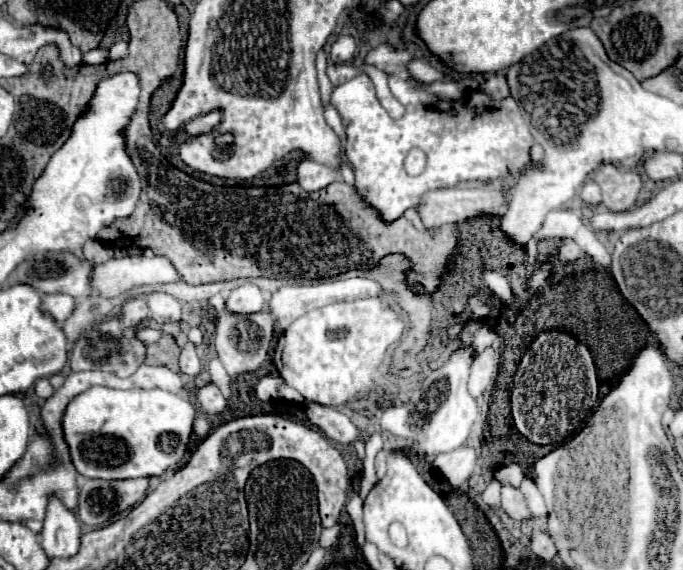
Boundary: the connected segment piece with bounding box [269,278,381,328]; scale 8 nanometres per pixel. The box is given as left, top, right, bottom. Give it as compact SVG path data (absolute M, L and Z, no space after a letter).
M349 278L349 280L337 280L337 282L315 282L309 286L281 286L277 292L273 292L271 300L269 300L269 310L275 316L279 328L287 328L293 320L297 320L299 316L303 316L305 312L313 310L313 308L321 308L325 304L331 302L341 302L341 300L357 300L357 298L371 298L371 296L379 296L381 288L377 282L367 280L367 278Z

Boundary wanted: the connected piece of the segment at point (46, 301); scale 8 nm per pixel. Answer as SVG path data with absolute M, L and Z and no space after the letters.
M45 294L43 296L43 310L49 312L59 324L63 324L73 312L75 300L65 294Z

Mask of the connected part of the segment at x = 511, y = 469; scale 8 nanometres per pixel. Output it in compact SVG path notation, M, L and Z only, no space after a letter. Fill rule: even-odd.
M507 464L507 466L503 466L503 468L497 468L495 470L495 478L499 480L499 482L507 482L507 484L511 484L511 486L519 486L521 484L521 478L523 478L523 470L521 470L521 466L519 464Z

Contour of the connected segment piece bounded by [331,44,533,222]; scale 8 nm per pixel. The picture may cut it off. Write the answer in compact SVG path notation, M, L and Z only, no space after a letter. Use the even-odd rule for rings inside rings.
M387 44L377 46L365 58L367 64L373 64L391 76L391 94L405 106L405 116L399 120L393 120L379 104L367 74L339 84L331 94L331 106L339 112L347 130L345 156L355 170L355 188L387 222L419 204L421 196L429 190L451 188L461 182L519 176L523 168L531 164L529 150L533 146L533 136L513 98L507 98L503 108L495 108L495 102L483 92L473 92L473 100L465 98L457 102L457 112L455 104L447 104L417 86L417 80L407 72L407 62L411 58L413 54L409 50L393 50ZM411 148L421 148L427 154L427 170L421 176L407 176L403 170L403 160Z

